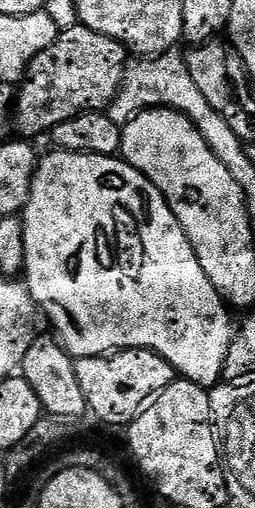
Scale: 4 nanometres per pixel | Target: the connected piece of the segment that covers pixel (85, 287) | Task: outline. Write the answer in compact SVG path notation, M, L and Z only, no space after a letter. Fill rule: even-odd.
M51 150L51 153L49 153L48 156L44 155L42 159L40 159L38 166L35 168L35 177L31 183L31 193L27 199L27 206L21 213L21 219L23 222L23 229L25 230L25 266L23 267L22 275L25 277L27 289L29 290L29 294L33 294L33 302L35 303L36 309L38 309L42 315L43 312L47 315L48 322L55 327L56 333L54 332L54 335L57 337L59 343L71 353L72 357L105 356L129 348L147 348L151 352L156 352L159 356L165 357L182 379L191 380L193 383L199 384L205 389L210 390L223 380L223 367L227 361L227 355L231 349L231 342L233 339L233 324L231 328L230 316L232 313L229 311L228 305L225 303L223 297L220 296L218 290L213 286L213 282L209 282L205 270L201 270L201 262L197 262L197 254L193 250L193 246L189 242L189 238L185 234L181 222L173 214L171 207L167 205L167 200L161 194L161 190L157 190L157 186L153 186L153 182L149 182L149 178L142 176L132 164L127 163L127 161L122 158L116 158L115 156L98 156L97 154L81 154L80 152L60 152L58 150Z

